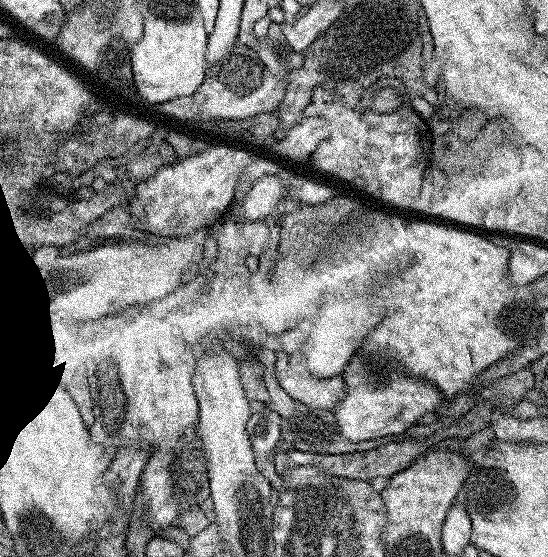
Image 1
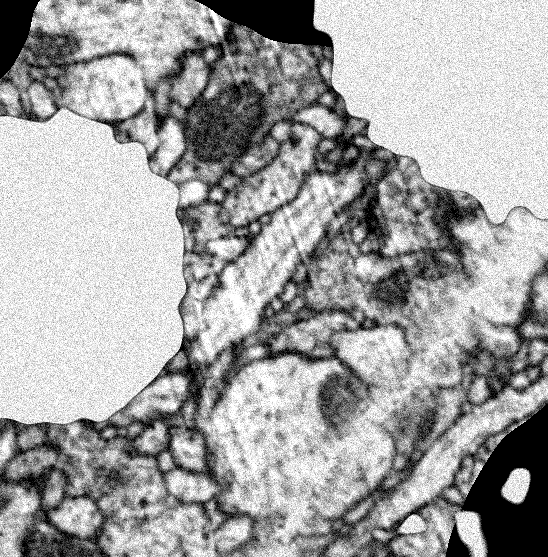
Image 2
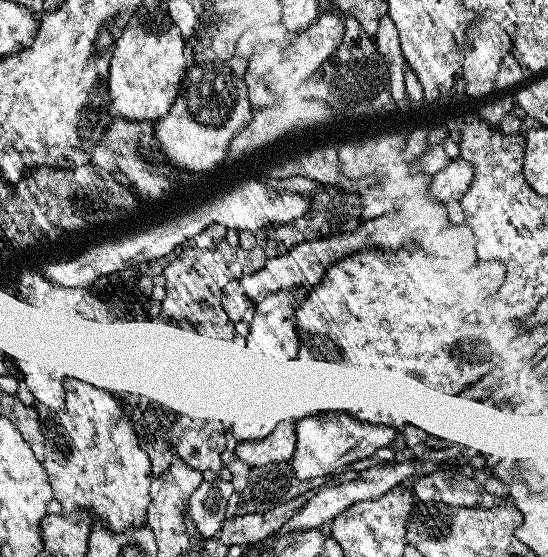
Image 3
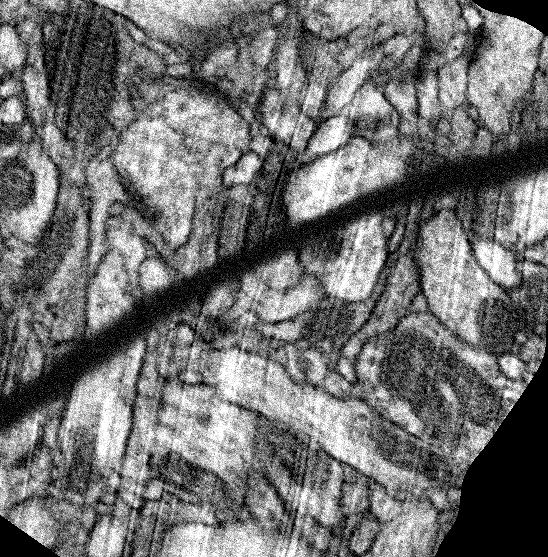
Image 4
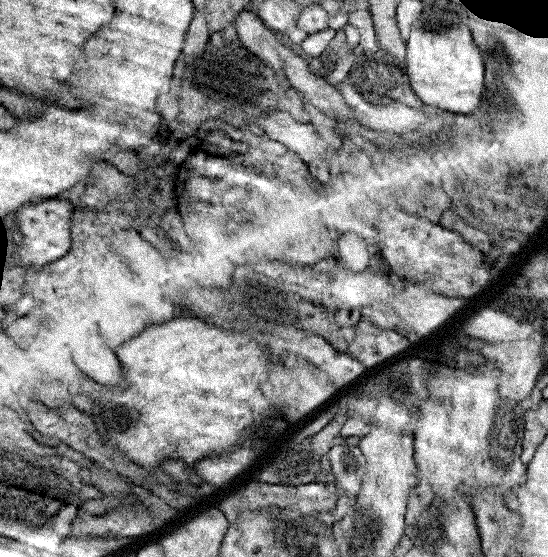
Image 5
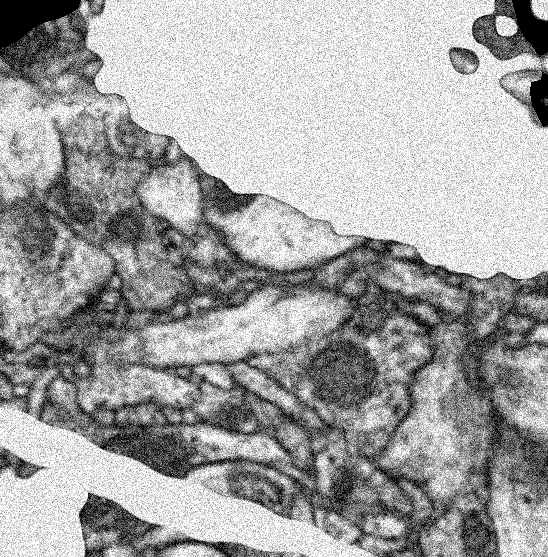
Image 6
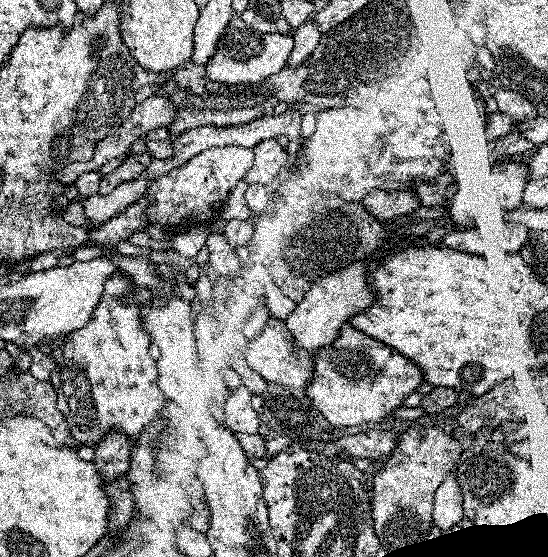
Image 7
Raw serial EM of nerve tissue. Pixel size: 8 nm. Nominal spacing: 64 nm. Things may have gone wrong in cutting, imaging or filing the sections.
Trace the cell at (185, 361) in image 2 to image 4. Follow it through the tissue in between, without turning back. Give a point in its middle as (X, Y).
(242, 173)

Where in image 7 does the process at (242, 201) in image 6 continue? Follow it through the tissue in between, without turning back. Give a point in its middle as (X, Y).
(473, 319)

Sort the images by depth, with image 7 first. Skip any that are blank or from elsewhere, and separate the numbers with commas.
7, 4, 1, 5, 3, 2, 6

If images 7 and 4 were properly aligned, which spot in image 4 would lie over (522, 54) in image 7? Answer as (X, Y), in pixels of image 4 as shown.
(181, 19)

